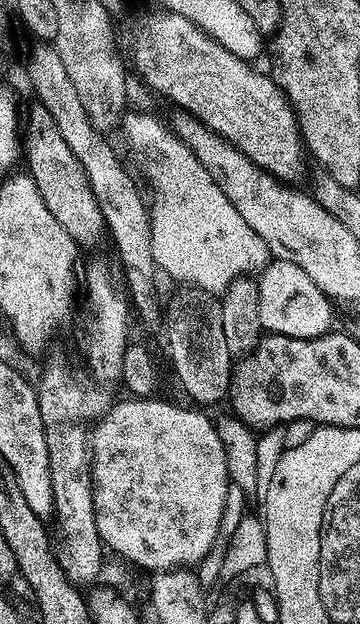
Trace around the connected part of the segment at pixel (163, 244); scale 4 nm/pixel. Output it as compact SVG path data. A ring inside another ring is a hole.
M144 112L125 115L122 128L128 131L128 140L148 159L148 180L152 183L150 198L150 219L152 237L150 246L154 262L161 273L168 276L184 276L183 283L193 288L205 288L207 292L222 294L237 277L256 274L269 263L270 253L266 242L246 226L246 218L234 210L230 198L222 194L220 187L210 178L210 174L194 158L194 154L178 139L164 121L156 116L147 116Z

